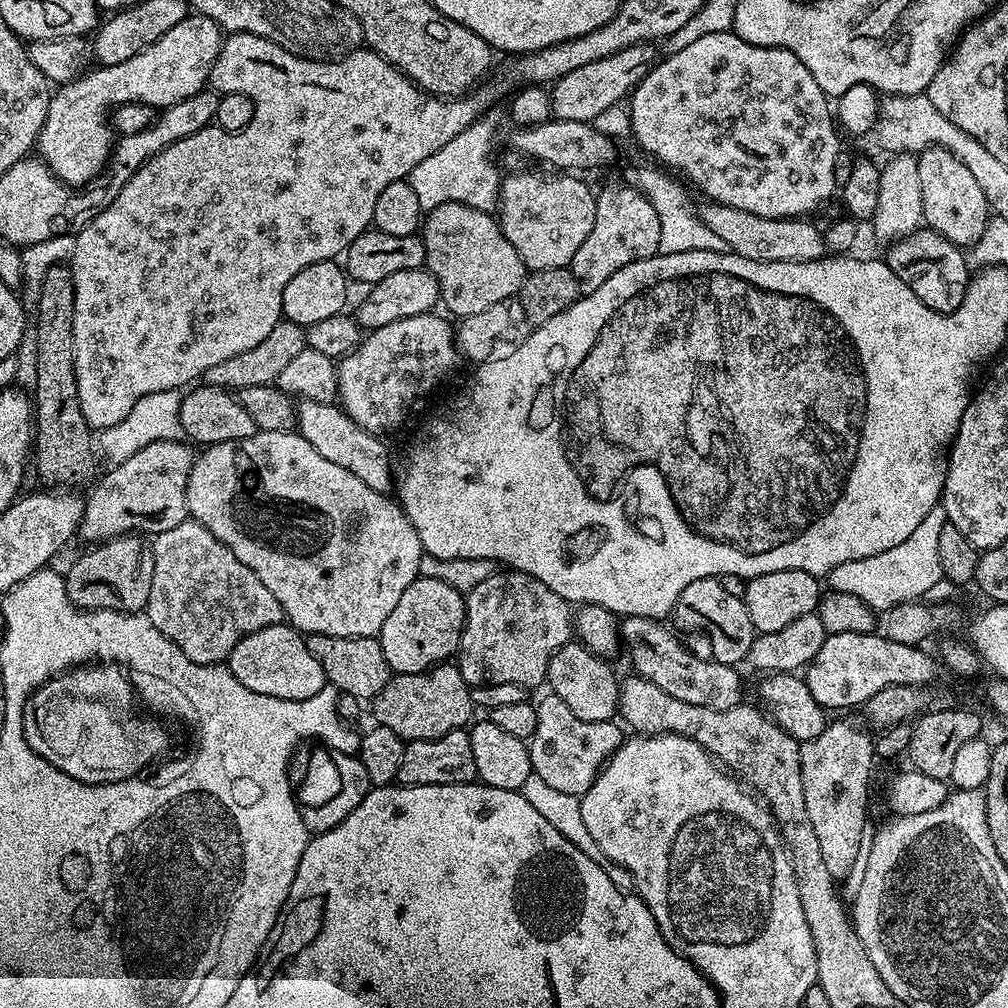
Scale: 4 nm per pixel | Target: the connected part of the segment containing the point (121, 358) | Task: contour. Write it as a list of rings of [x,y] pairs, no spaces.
[[[234,32],[225,39],[212,67],[210,80],[215,91],[221,94],[244,92],[252,99],[256,109],[250,126],[241,132],[227,132],[209,126],[166,146],[166,150],[150,158],[132,175],[130,182],[118,190],[118,198],[114,198],[114,202],[110,202],[110,206],[106,206],[98,218],[75,233],[77,245],[70,259],[74,278],[74,370],[78,378],[78,402],[82,406],[82,418],[86,418],[89,428],[93,430],[118,426],[118,422],[122,422],[122,418],[134,410],[134,402],[138,402],[138,398],[146,398],[146,394],[158,394],[158,390],[183,389],[199,381],[204,372],[210,370],[210,366],[218,366],[218,362],[226,362],[226,358],[234,358],[234,354],[243,354],[245,350],[258,346],[258,342],[262,342],[262,338],[274,330],[284,315],[282,290],[286,290],[286,282],[290,282],[298,270],[314,262],[336,260],[347,252],[354,238],[369,231],[378,194],[382,194],[390,182],[411,176],[418,162],[430,158],[434,150],[442,150],[450,138],[462,134],[470,122],[474,122],[494,104],[491,90],[485,86],[477,87],[471,94],[459,98],[429,96],[409,76],[367,46],[361,46],[338,60],[307,60],[249,32]]]

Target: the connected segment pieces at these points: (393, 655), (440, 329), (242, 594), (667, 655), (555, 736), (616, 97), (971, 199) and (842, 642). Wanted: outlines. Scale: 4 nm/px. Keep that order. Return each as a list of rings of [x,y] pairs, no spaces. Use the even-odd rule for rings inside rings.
[[[420,576],[402,594],[394,610],[382,622],[382,630],[378,637],[382,646],[382,654],[386,654],[386,662],[393,673],[414,674],[424,672],[438,664],[451,661],[459,653],[460,639],[464,629],[465,597],[454,586],[446,586],[446,582],[438,582],[438,578]]]
[[[435,311],[414,314],[414,318],[398,318],[398,322],[390,322],[390,326],[371,329],[349,356],[339,357],[336,365],[338,404],[362,430],[377,434],[394,431],[411,414],[412,407],[423,396],[430,395],[456,363],[461,363],[453,325],[436,315]]]
[[[189,518],[174,526],[174,530],[155,533],[150,547],[154,558],[154,582],[150,582],[146,615],[166,638],[170,638],[170,642],[174,642],[174,646],[178,646],[178,650],[182,650],[182,654],[186,654],[186,658],[190,658],[190,662],[224,664],[244,636],[285,619],[278,598],[266,590],[258,574],[254,574],[250,566],[242,566],[242,562],[234,558],[234,550],[218,542],[218,538],[198,521]]]
[[[626,616],[619,621],[620,639],[626,645],[626,652],[628,648],[628,656],[632,659],[631,671],[635,675],[654,682],[654,686],[666,690],[670,698],[690,702],[690,706],[734,710],[734,706],[745,703],[744,684],[736,677],[737,669],[733,665],[695,656],[666,625],[641,616]]]
[[[551,694],[537,699],[535,705],[538,726],[534,728],[532,739],[527,741],[534,775],[553,790],[562,790],[562,794],[577,798],[584,796],[598,778],[601,768],[624,743],[626,736],[620,733],[621,725],[612,720],[586,722],[572,713],[562,698]]]
[[[648,42],[631,44],[626,50],[618,50],[618,54],[610,54],[610,58],[598,58],[598,62],[589,62],[579,70],[570,70],[570,74],[551,85],[552,116],[558,120],[591,124],[602,110],[620,104],[632,89],[639,86],[641,78],[657,63],[658,55],[652,48],[655,47]]]
[[[928,148],[916,160],[922,186],[923,223],[962,250],[974,245],[990,217],[986,194],[982,194],[982,186],[978,186],[974,174],[945,148]]]
[[[875,631],[862,634],[834,632],[825,635],[822,650],[814,654],[806,669],[810,694],[814,694],[814,702],[818,702],[825,710],[859,709],[883,688],[902,684],[921,687],[931,683],[931,679],[942,672],[937,657],[923,650],[920,646],[912,647],[891,641],[888,636]]]

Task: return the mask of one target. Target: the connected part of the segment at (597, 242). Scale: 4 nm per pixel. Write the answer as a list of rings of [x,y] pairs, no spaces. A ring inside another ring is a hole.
[[[631,183],[608,184],[599,189],[596,197],[596,213],[594,214],[594,230],[582,242],[578,254],[574,254],[571,270],[578,282],[581,293],[587,294],[598,290],[610,274],[618,274],[622,266],[630,266],[630,262],[645,260],[660,252],[662,229],[658,223],[658,210]]]

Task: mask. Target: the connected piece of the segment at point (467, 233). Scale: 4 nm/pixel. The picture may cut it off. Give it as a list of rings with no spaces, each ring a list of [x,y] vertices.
[[[457,200],[446,202],[423,217],[422,239],[426,246],[424,262],[438,282],[443,307],[448,307],[456,318],[482,314],[482,310],[487,310],[497,302],[519,297],[526,269],[522,258],[518,258],[518,250],[514,250],[514,246],[510,246],[510,242],[504,237],[495,215],[474,210],[470,206],[459,204]]]

